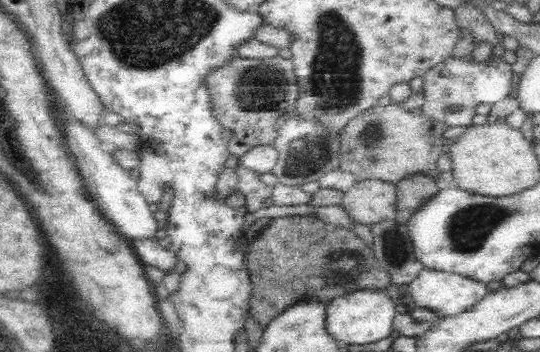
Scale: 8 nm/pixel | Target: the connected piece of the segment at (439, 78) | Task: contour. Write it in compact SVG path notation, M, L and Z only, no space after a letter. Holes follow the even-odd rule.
M470 53L463 56L448 56L444 61L427 69L422 76L422 81L424 83L420 92L423 94L423 102L419 107L419 112L428 119L444 122L447 127L455 127L472 124L476 107L480 103L492 104L508 97L515 78L512 66L503 58L490 55L478 61ZM450 104L460 105L460 110L454 113L442 110Z

